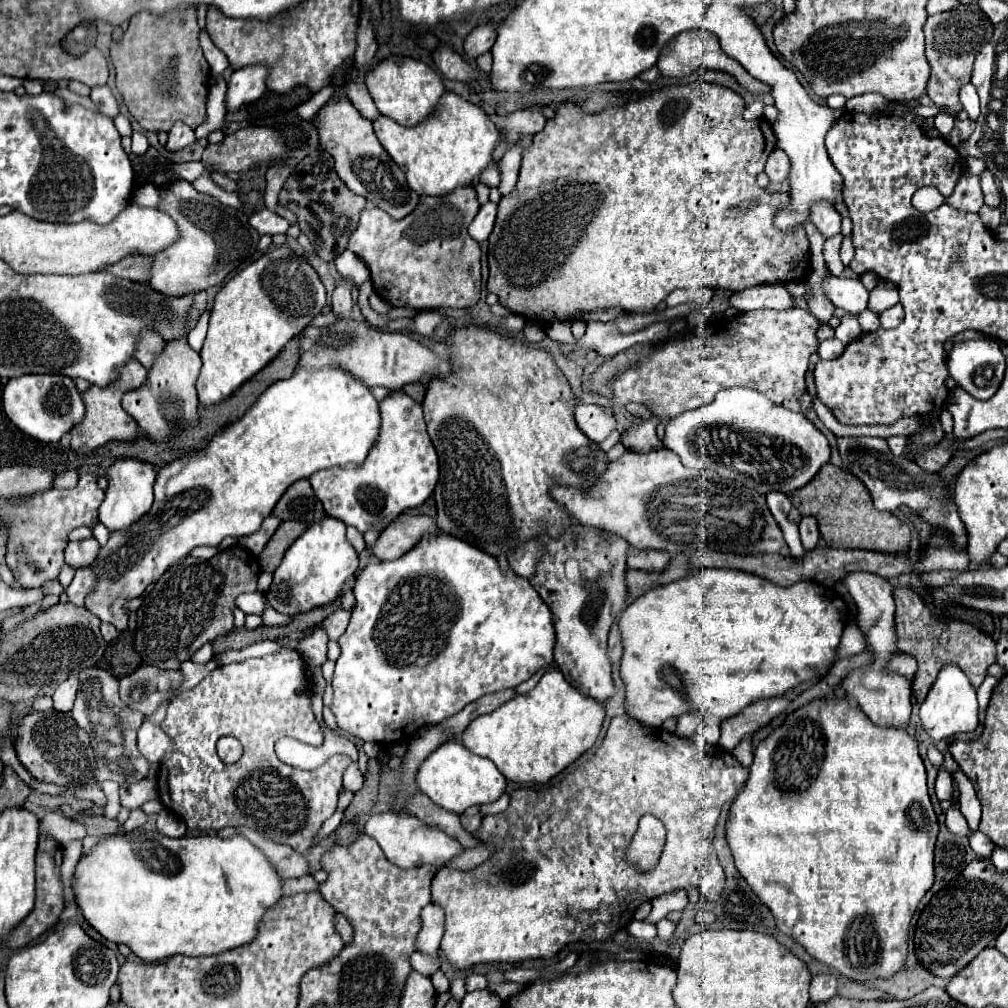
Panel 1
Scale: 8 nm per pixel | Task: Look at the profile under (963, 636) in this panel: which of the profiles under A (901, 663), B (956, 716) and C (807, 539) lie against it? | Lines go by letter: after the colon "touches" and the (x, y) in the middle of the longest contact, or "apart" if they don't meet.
A: touches (915, 660)
B: touches (938, 674)
C: apart

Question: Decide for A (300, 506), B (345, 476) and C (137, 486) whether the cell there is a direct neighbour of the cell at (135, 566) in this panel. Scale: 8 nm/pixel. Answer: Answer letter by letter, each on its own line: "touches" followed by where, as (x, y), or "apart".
A: touches (286, 490)
B: touches (366, 454)
C: touches (145, 513)

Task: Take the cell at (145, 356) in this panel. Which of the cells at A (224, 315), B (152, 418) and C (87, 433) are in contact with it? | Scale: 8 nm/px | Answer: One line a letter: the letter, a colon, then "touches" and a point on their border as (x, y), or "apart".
A: apart
B: touches (157, 356)
C: touches (140, 363)

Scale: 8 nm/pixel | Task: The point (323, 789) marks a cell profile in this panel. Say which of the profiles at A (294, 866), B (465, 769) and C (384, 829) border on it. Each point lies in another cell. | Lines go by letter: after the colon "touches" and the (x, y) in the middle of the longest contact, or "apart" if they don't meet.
A: touches (270, 838)
B: apart
C: apart

